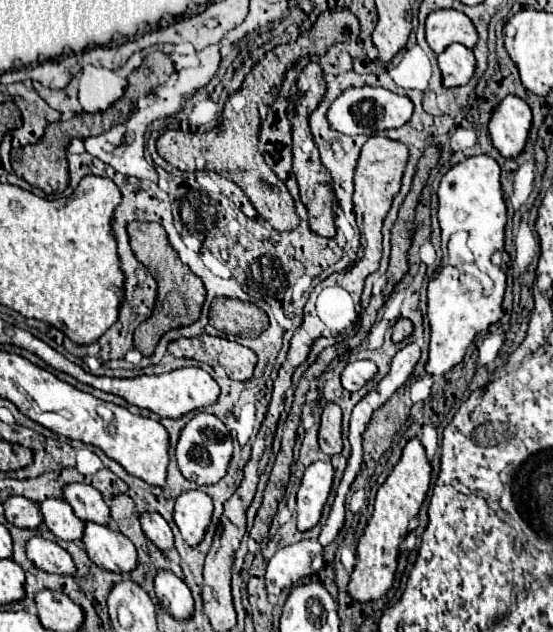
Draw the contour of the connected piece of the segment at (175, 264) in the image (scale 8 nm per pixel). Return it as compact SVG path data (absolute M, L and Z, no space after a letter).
M135 220L135 222L127 224L127 234L129 234L129 244L131 244L135 258L139 262L143 262L145 268L151 272L151 276L157 280L155 308L153 308L151 316L135 328L135 334L133 334L135 336L135 348L141 354L151 356L153 350L155 350L155 344L159 342L159 338L167 330L177 328L177 326L189 326L199 318L201 306L205 302L205 286L187 266L181 264L175 250L171 248L171 244L167 240L167 232L163 230L161 224L157 224L157 222L137 222Z

